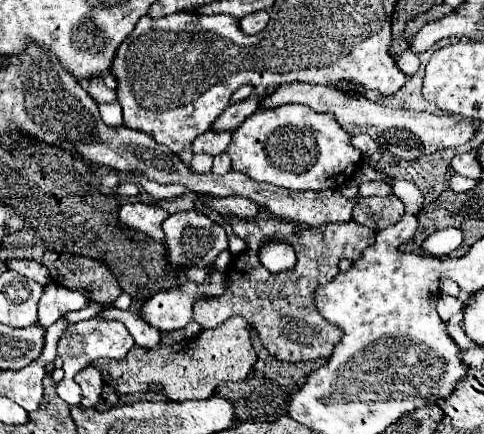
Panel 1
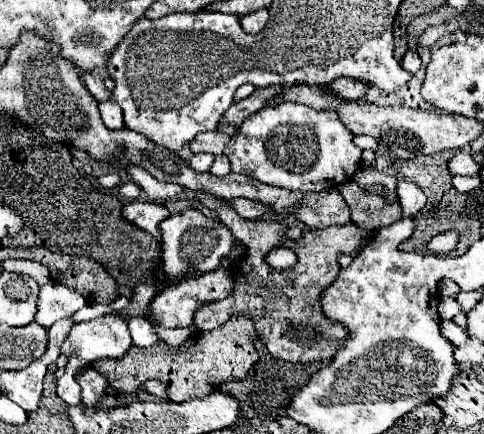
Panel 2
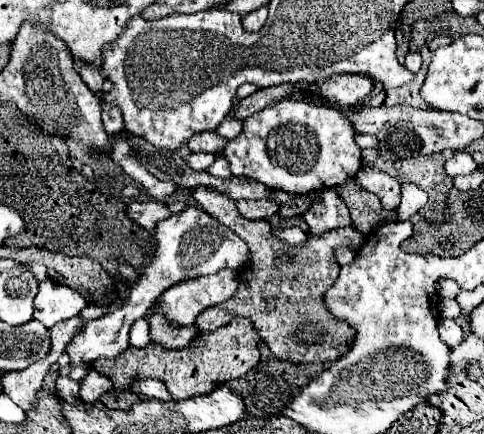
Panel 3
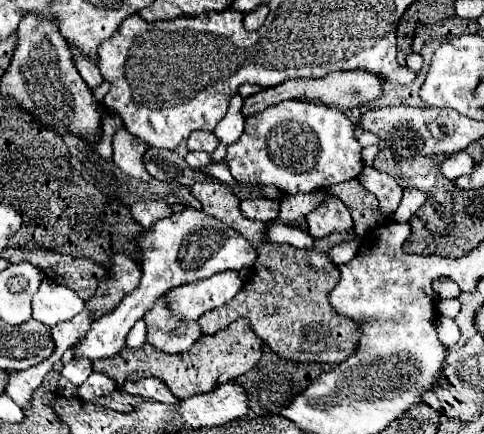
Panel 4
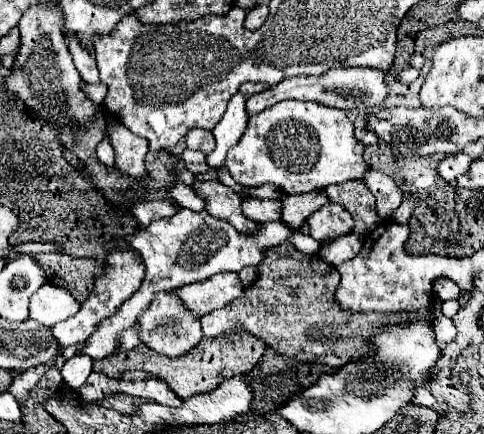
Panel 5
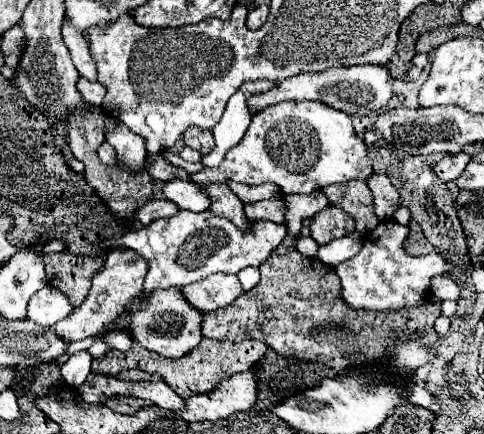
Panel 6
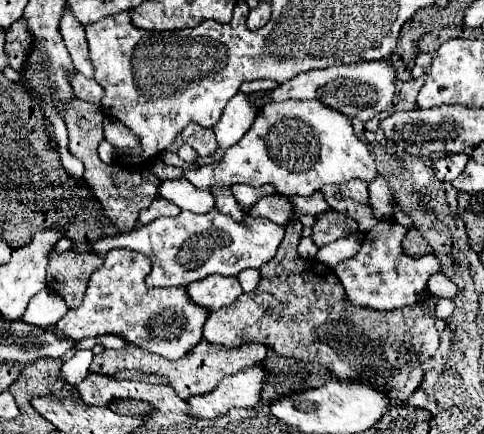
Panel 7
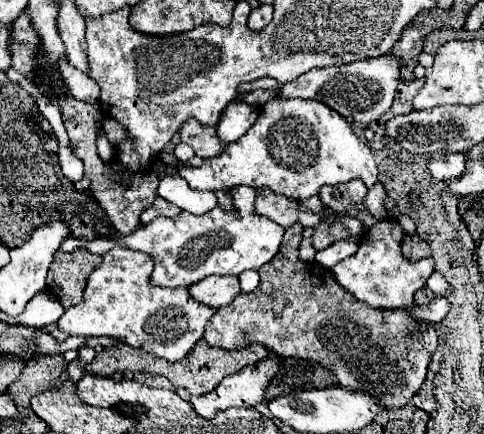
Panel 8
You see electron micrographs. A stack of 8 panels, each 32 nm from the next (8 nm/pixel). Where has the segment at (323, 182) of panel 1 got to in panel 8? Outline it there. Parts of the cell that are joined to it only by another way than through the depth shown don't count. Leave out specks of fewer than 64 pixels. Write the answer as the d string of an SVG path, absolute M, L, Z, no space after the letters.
M270 100L262 106L254 126L238 142L226 146L220 156L206 160L198 168L180 166L180 176L196 190L230 190L232 186L246 184L252 188L268 186L284 196L314 196L324 184L334 186L352 178L360 178L366 186L372 186L378 180L378 170L368 144L352 132L344 116L332 112L326 104L318 100Z

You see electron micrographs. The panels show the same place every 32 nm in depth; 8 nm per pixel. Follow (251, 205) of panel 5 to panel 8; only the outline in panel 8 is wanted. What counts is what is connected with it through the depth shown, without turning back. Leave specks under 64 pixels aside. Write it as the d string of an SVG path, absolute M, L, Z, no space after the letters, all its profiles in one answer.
M258 190L258 198L256 198L256 212L260 216L266 216L270 220L274 220L276 224L288 228L296 222L300 222L302 226L316 226L320 224L322 218L336 214L334 210L326 208L318 214L314 212L304 212L298 208L298 202L294 198L286 198L280 196L276 192L268 192L268 190Z

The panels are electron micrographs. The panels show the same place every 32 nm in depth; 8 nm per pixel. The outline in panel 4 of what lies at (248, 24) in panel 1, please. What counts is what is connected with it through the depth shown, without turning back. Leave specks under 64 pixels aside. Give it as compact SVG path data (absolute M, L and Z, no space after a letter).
M262 4L260 8L256 8L256 10L252 10L252 12L248 12L248 14L244 16L244 28L250 30L250 32L252 32L252 30L258 30L258 28L264 24L266 16L268 16L268 6Z

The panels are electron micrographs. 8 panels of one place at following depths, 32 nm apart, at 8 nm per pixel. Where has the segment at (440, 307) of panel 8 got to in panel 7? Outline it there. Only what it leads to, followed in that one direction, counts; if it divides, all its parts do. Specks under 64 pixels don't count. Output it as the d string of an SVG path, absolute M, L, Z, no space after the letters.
M440 298L438 300L438 304L436 304L436 318L448 318L448 316L452 316L452 312L454 312L454 302L452 300L446 300L446 298Z

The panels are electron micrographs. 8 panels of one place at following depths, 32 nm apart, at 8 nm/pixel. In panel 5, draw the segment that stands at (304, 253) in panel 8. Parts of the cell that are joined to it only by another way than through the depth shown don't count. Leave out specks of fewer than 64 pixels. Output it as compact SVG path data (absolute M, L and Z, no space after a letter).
M188 208L178 210L172 218L162 218L152 222L148 228L142 228L140 232L128 236L126 240L142 256L146 266L146 276L142 280L140 290L134 292L116 310L116 316L112 314L106 320L102 320L80 348L80 354L90 356L92 360L112 356L118 350L118 336L136 324L140 312L148 310L148 306L152 304L158 292L170 292L174 288L206 280L218 272L240 272L244 266L256 266L262 260L266 248L278 246L282 242L290 242L297 250L302 250L306 254L317 253L320 249L319 242L308 234L302 234L300 230L292 230L284 222L262 224L254 236L244 236L228 222L214 218L204 210L194 212Z

